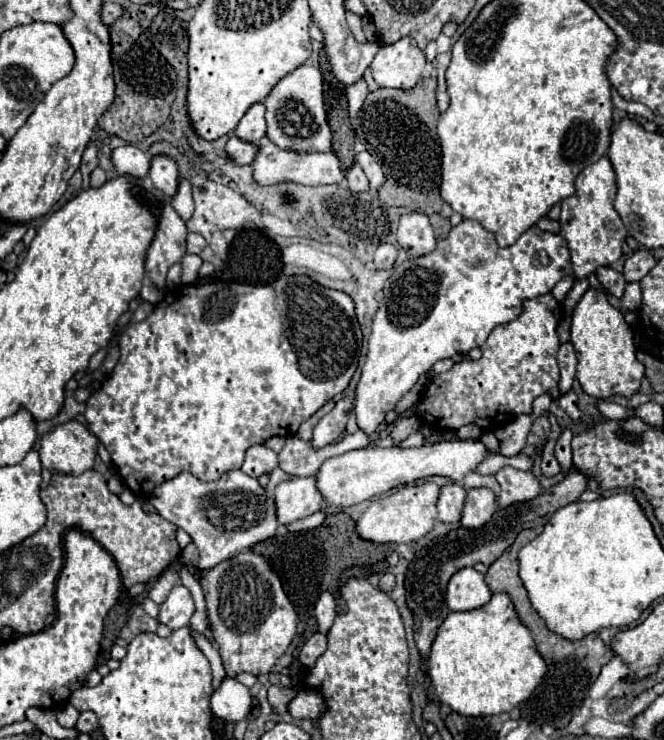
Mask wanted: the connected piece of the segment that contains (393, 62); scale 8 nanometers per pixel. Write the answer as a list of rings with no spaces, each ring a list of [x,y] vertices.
[[[403,37],[381,47],[371,63],[371,73],[379,87],[411,89],[417,85],[425,63],[425,53],[417,47],[415,39]]]

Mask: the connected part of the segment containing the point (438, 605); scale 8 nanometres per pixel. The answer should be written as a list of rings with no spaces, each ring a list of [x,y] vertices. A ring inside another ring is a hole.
[[[571,471],[563,481],[559,481],[551,489],[545,489],[535,499],[531,499],[527,503],[513,503],[505,509],[499,509],[485,527],[481,527],[477,531],[469,531],[463,527],[453,529],[447,535],[429,541],[425,547],[421,547],[417,551],[415,559],[409,563],[409,571],[405,577],[405,589],[407,589],[407,607],[411,609],[413,621],[415,621],[413,633],[415,633],[417,651],[421,655],[419,665],[421,665],[421,671],[425,673],[425,677],[427,677],[427,659],[429,659],[431,643],[433,643],[443,619],[449,615],[449,607],[443,601],[443,597],[445,597],[447,581],[451,579],[451,575],[463,567],[473,567],[475,563],[491,565],[513,543],[513,539],[517,537],[519,531],[537,529],[537,527],[541,529],[559,507],[565,507],[565,505],[577,501],[585,489],[587,489],[587,477],[579,471]]]

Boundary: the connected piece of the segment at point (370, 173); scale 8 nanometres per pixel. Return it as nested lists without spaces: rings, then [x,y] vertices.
[[[367,151],[359,153],[357,155],[357,161],[359,161],[359,165],[363,167],[363,171],[365,171],[367,179],[369,179],[369,187],[371,189],[379,189],[385,183],[385,173],[383,173],[381,165]]]

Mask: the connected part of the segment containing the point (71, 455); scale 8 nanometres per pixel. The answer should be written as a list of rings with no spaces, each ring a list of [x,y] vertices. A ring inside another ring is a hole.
[[[67,421],[41,439],[39,453],[43,467],[51,473],[81,475],[95,463],[97,437],[79,421]]]

